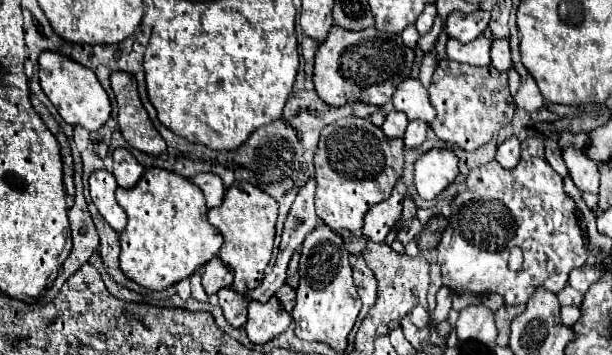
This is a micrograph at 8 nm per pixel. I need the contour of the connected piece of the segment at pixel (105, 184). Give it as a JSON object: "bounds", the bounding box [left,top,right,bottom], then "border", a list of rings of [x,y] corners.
{"bounds":[89,170,125,232],"border":[[[107,170],[93,172],[89,176],[89,190],[91,190],[93,204],[103,214],[103,218],[109,222],[109,226],[115,232],[121,232],[125,228],[125,212],[117,206],[117,200],[115,200],[117,182],[113,174]]]}

